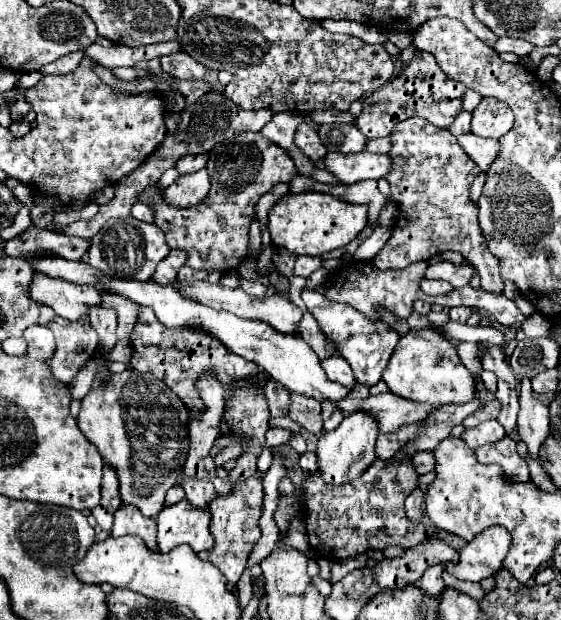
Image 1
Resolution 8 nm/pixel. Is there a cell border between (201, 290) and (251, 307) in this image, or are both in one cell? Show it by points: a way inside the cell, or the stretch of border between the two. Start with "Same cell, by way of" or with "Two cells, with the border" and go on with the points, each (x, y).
Same cell, by way of (228, 298)

